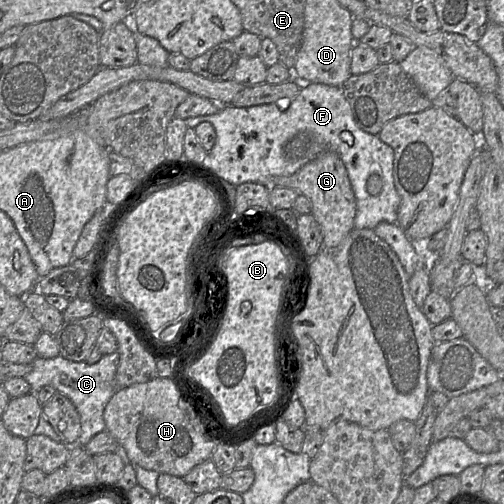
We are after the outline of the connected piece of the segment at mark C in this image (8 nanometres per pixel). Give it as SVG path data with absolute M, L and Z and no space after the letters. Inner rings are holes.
M118 352L102 355L95 364L85 361L70 361L61 355L55 358L37 357L32 362L32 370L24 378L31 387L31 392L38 392L43 386L49 385L57 392L68 397L80 415L81 434L77 444L72 446L85 447L90 440L102 431L106 431L104 409L116 392L116 370L119 365Z

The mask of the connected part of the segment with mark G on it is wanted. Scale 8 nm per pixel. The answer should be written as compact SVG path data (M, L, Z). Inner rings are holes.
M325 152L313 161L304 165L295 174L290 176L277 176L271 179L270 184L263 184L268 187L290 188L306 196L312 203L312 215L319 224L323 235L323 246L325 248L337 247L344 238L354 229L356 216L356 199L348 177L347 169L335 152Z

